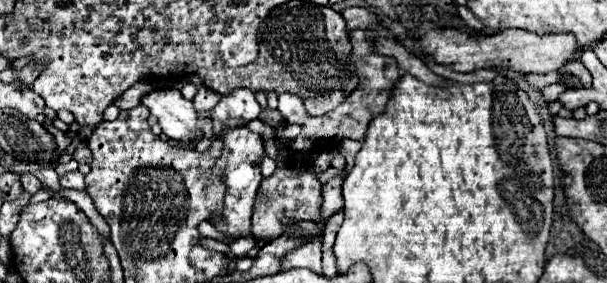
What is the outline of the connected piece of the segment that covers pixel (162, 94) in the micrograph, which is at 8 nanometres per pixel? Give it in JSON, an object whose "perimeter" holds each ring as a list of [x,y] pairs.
{"perimeter":[[[154,89],[140,99],[142,105],[150,109],[162,131],[170,139],[180,141],[196,141],[198,131],[198,115],[192,101],[184,99],[178,89]]]}

